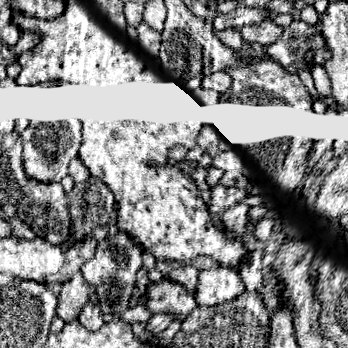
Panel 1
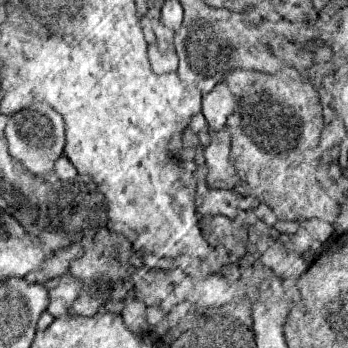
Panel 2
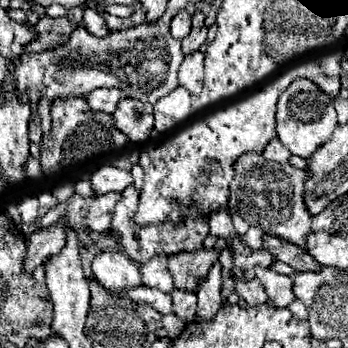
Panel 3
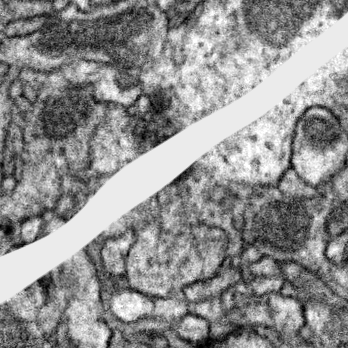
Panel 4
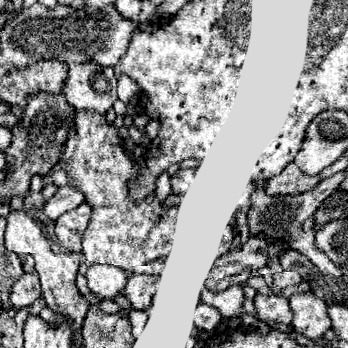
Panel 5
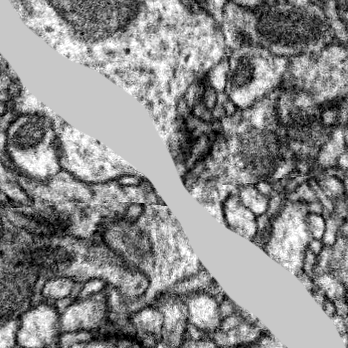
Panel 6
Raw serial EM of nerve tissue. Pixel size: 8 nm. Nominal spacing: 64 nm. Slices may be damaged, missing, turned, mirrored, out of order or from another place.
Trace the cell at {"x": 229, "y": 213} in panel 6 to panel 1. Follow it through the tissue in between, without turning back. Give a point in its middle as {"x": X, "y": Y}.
{"x": 232, "y": 218}

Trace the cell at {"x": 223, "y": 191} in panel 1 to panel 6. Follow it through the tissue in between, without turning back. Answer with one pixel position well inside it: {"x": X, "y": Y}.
{"x": 252, "y": 199}

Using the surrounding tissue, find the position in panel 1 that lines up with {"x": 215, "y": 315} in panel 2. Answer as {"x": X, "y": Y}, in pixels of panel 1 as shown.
{"x": 230, "y": 310}

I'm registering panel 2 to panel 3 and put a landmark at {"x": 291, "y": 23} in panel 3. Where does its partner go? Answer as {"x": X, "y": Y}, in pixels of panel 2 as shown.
{"x": 64, "y": 5}

